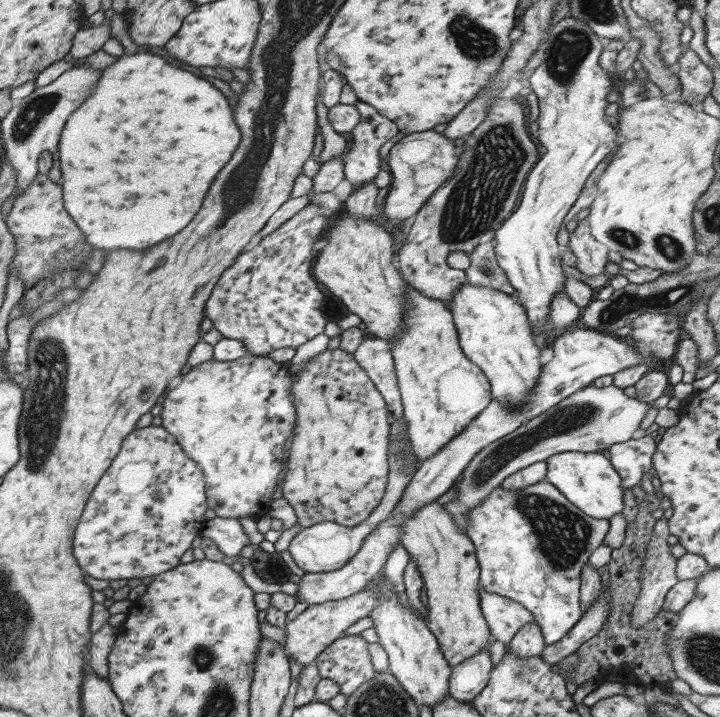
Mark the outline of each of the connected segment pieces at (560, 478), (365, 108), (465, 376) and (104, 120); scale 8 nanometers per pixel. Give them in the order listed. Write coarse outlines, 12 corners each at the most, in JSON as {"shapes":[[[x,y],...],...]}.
{"shapes":[[[559,452],[545,480],[597,519],[623,512],[622,479],[600,452]],[[362,101],[343,154],[353,190],[374,182],[398,125]],[[410,285],[391,342],[424,462],[484,412],[448,306]],[[160,55],[104,69],[59,142],[88,244],[200,210],[240,130]]]}

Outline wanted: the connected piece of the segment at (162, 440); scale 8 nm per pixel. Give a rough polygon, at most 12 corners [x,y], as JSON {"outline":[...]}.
{"outline":[[163,426],[134,429],[73,538],[84,574],[153,578],[208,510]]}

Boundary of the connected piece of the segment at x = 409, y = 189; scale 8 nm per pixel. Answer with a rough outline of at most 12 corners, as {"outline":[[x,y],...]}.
{"outline":[[407,133],[389,150],[384,214],[410,223],[459,165],[454,140]]}

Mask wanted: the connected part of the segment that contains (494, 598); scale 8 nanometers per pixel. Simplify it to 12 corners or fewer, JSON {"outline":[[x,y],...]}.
{"outline":[[479,587],[491,636],[505,645],[534,615]]}

